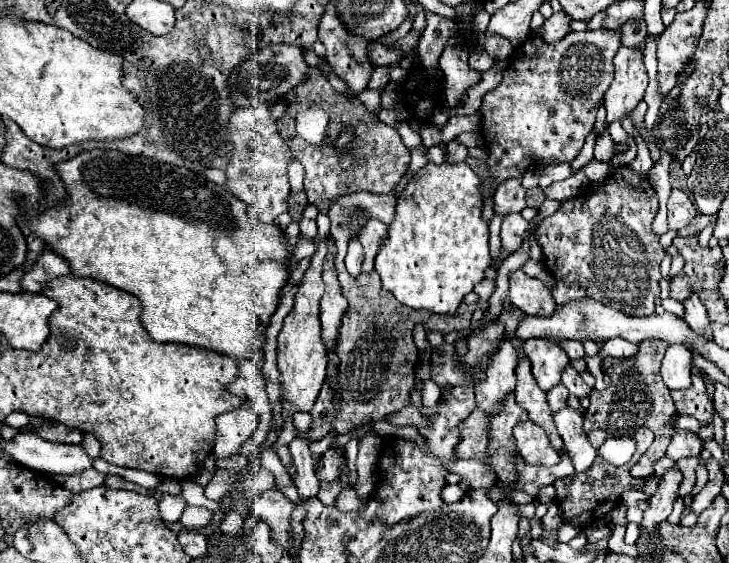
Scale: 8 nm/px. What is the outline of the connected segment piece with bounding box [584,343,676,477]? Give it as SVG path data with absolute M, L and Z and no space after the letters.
M642 343L640 351L636 357L630 359L614 359L606 357L604 359L604 369L610 375L612 383L604 391L592 391L590 395L590 407L584 411L584 433L588 435L592 429L608 429L610 423L610 413L616 411L616 415L630 415L630 429L638 427L648 427L656 433L652 449L634 465L630 471L634 477L644 477L652 475L652 467L656 463L656 453L660 451L660 457L666 455L666 447L674 435L674 421L676 421L676 409L670 399L670 391L664 385L660 377L660 363L666 351L666 343Z

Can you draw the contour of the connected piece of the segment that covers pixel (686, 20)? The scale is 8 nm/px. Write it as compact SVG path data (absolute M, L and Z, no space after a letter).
M698 1L694 9L686 13L676 13L672 25L666 27L660 35L656 47L660 95L668 95L668 91L676 85L678 73L682 73L688 61L694 57L704 19L706 7Z

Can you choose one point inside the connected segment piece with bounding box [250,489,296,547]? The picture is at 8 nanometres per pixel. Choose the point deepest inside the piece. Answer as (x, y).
(274, 507)

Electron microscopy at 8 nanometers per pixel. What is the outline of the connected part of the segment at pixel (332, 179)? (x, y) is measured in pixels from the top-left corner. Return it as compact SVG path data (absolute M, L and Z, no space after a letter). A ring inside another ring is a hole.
M310 67L306 79L296 85L286 97L286 111L276 121L278 133L285 140L292 157L296 157L304 165L304 189L308 193L308 201L320 209L320 213L328 213L328 207L334 199L358 191L370 191L376 195L394 193L398 181L408 171L410 151L402 143L396 129L378 121L374 113L370 113L360 99L350 99L326 81L320 69ZM344 129L354 129L354 141L342 147L342 151L352 153L354 163L350 169L340 167L340 157L336 155L336 139Z

